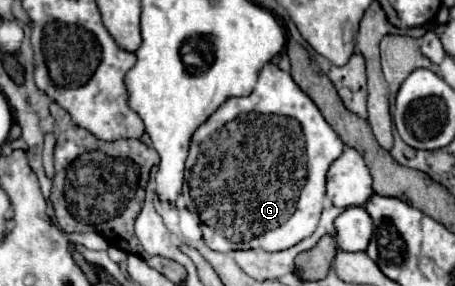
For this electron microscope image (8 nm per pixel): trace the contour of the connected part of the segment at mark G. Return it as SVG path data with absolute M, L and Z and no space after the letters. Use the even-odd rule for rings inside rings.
M267 63L261 69L261 75L257 79L255 89L251 91L251 95L247 97L237 97L237 99L227 99L205 123L201 123L201 127L197 127L197 131L191 137L191 147L189 147L189 157L185 163L185 183L189 185L189 209L193 203L195 213L199 215L201 223L203 223L203 237L207 241L207 245L213 251L235 251L235 249L263 249L263 251L283 251L289 249L293 245L297 245L299 241L303 241L305 237L309 237L321 217L323 211L323 197L325 197L325 175L329 165L343 153L343 141L337 137L337 133L329 127L329 123L323 119L321 111L317 109L317 105L297 87L297 83L293 81L293 77L285 71L281 71L275 63Z

